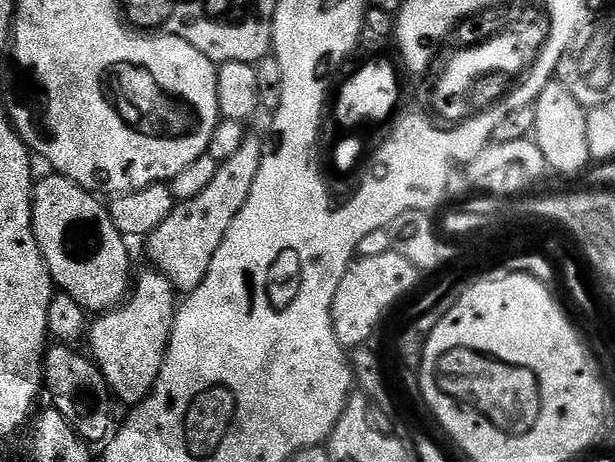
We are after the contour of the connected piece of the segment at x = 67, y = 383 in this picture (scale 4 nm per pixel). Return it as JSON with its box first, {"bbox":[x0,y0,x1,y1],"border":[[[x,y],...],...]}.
{"bbox":[43,343,112,443],"border":[[[55,343],[46,350],[43,358],[43,380],[46,396],[51,396],[50,404],[59,411],[71,428],[88,443],[103,443],[112,432],[112,398],[105,383],[105,375],[90,356],[79,354],[78,348]]]}

